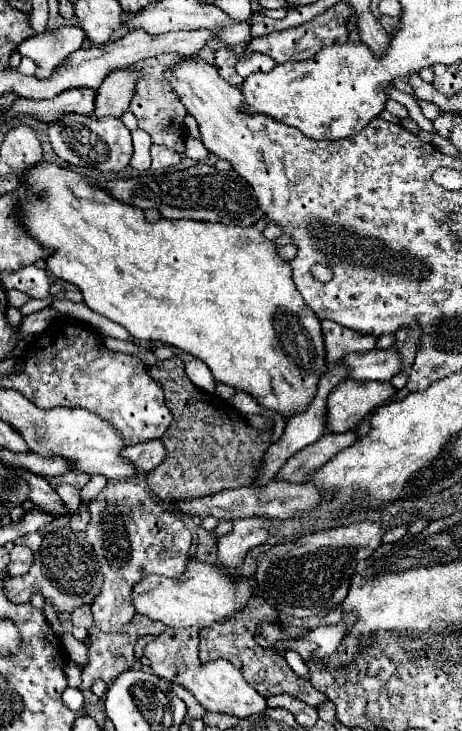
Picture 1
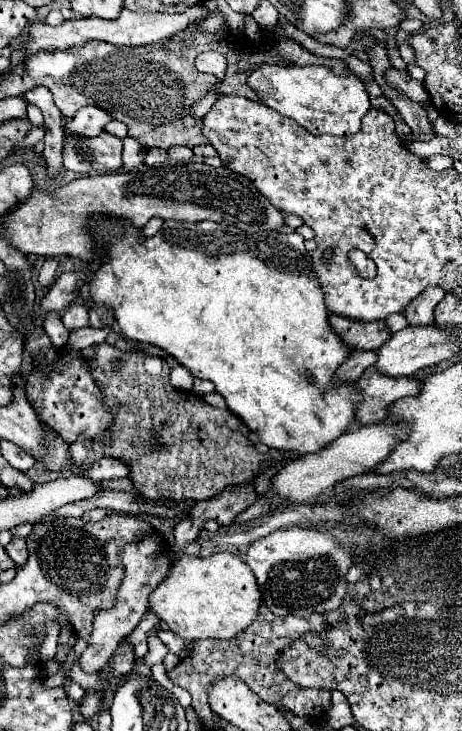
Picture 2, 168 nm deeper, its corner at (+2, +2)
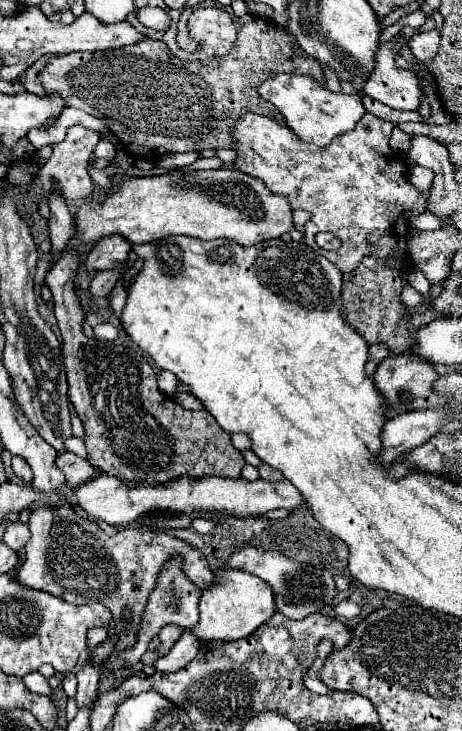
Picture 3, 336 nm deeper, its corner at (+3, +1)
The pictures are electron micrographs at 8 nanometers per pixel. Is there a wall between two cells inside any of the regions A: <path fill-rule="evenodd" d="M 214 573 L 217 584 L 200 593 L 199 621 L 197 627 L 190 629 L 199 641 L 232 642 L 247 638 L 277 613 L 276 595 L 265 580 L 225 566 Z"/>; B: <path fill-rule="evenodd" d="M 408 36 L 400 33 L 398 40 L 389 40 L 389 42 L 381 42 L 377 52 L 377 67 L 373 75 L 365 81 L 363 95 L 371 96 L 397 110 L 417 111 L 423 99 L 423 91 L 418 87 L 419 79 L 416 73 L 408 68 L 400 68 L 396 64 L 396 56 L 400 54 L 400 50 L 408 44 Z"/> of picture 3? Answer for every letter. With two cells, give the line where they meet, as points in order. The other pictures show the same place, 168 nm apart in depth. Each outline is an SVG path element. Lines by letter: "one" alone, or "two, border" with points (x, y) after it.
A: one
B: one

